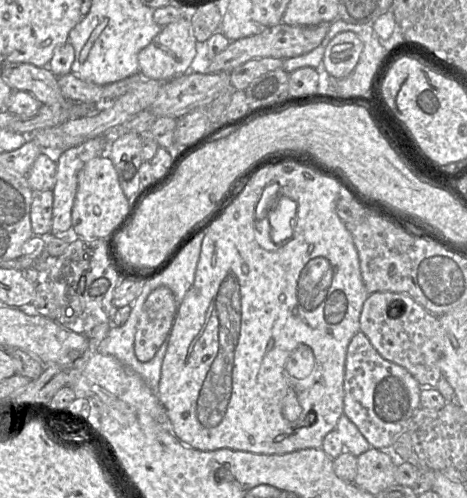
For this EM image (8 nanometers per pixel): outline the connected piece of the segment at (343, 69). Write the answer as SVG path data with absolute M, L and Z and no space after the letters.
M353 32L337 34L327 45L322 68L324 76L341 79L348 76L358 63L363 43Z

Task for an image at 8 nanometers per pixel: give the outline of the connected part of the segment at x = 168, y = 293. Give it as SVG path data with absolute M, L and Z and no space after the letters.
M157 287L149 294L134 339L134 352L139 361L148 362L155 356L170 333L177 309L174 294L168 287Z

